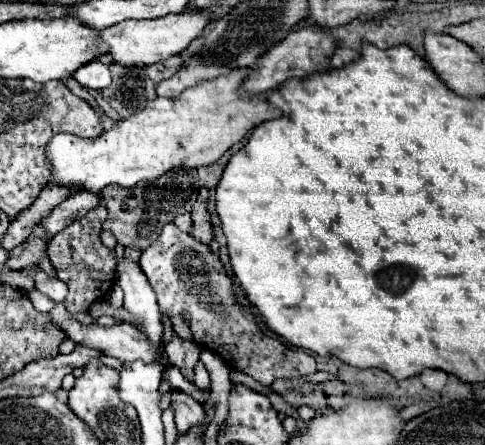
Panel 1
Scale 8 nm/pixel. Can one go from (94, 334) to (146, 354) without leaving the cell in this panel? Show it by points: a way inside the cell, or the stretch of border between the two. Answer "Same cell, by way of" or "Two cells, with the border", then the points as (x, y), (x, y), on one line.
Same cell, by way of (117, 336)

